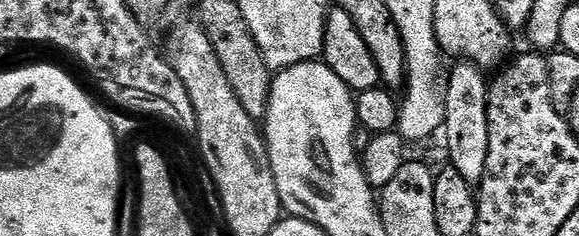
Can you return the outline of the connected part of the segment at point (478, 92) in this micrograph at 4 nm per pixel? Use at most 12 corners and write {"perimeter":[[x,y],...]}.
{"perimeter":[[456,63],[448,73],[451,168],[479,186],[490,151],[489,78]]}

